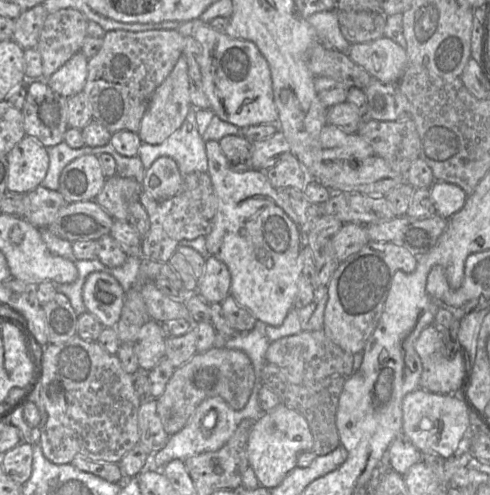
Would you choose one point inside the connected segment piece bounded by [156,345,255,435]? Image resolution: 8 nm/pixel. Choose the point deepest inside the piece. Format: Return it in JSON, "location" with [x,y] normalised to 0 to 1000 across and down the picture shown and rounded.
{"location":[455,752]}

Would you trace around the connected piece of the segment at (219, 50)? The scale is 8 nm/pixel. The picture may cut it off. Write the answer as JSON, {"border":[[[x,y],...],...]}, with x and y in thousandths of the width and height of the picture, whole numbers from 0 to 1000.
{"border":[[[408,38],[398,51],[396,77],[412,97],[408,139],[427,220],[451,242],[492,261],[537,248],[565,253],[569,232],[553,145],[527,95],[512,83],[467,75]]]}

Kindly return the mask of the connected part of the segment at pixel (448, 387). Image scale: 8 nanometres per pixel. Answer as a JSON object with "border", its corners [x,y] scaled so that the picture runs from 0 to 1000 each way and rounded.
{"border":[[[880,657],[861,667],[843,699],[861,737],[857,784],[898,796],[937,796],[943,790],[957,752],[955,731],[945,709],[916,679]]]}

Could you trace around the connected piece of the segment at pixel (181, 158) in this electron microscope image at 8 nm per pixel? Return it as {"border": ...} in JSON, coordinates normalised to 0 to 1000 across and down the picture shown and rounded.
{"border":[[[388,222],[373,253],[345,279],[324,291],[290,289],[278,311],[298,339],[333,315],[359,327],[373,358],[422,343],[420,285],[406,269],[400,230],[394,224]]]}

